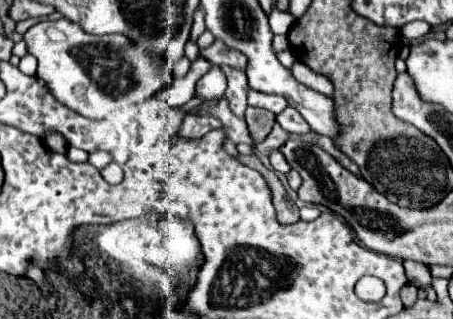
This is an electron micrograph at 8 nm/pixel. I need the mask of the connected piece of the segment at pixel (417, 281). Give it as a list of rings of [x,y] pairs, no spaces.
[[[405,260],[403,262],[403,266],[408,282],[417,288],[425,290],[427,293],[427,298],[430,301],[436,301],[437,295],[431,286],[432,276],[428,267],[424,264],[411,260]]]

